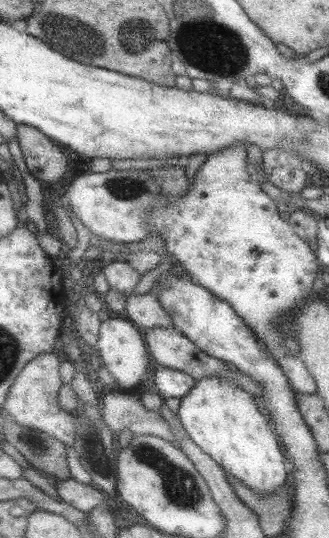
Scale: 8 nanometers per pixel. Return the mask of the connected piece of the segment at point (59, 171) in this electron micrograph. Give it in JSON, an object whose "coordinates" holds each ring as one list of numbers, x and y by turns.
{"coordinates":[[18,124,18,143,30,173,38,180,56,183,68,169,64,151,44,133,28,125]]}

